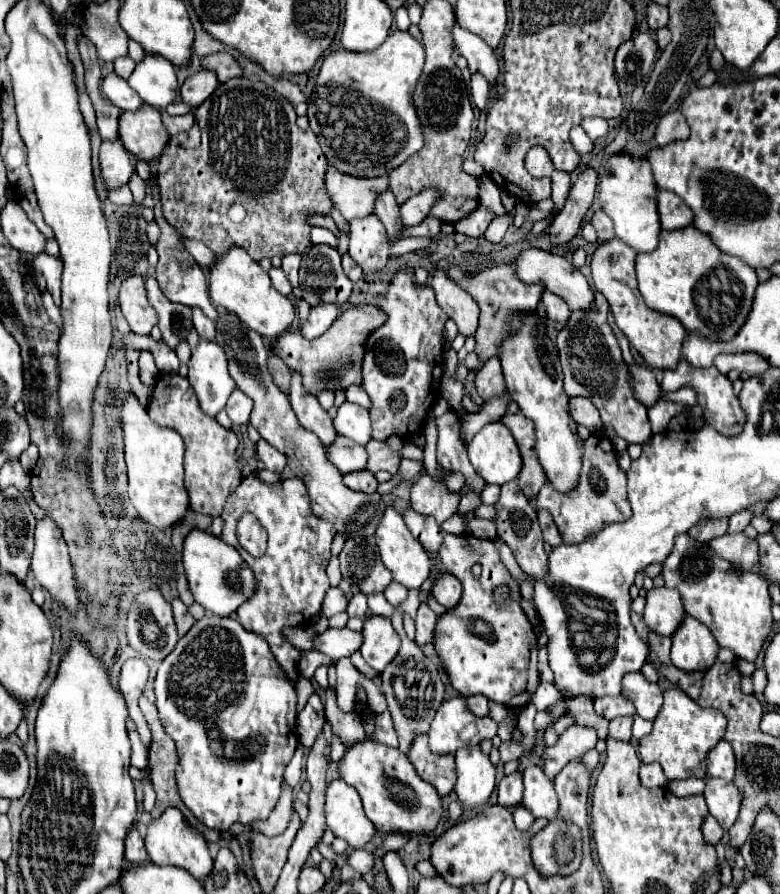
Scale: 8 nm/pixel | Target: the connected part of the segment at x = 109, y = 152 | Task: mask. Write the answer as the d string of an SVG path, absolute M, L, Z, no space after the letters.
M102 141L100 167L102 167L102 175L108 183L108 189L128 183L128 179L132 175L132 165L128 161L128 153L120 141L116 141L116 143Z

